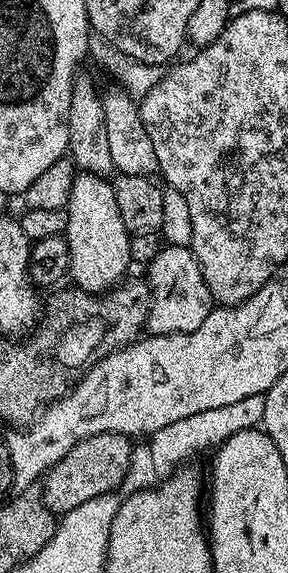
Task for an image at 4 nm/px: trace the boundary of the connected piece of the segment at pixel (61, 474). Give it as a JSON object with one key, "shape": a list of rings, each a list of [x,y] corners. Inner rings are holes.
{"shape":[[[99,433],[79,441],[74,448],[42,478],[42,496],[46,507],[54,514],[63,515],[74,507],[89,502],[112,490],[118,490],[128,472],[133,442],[121,433]]]}

